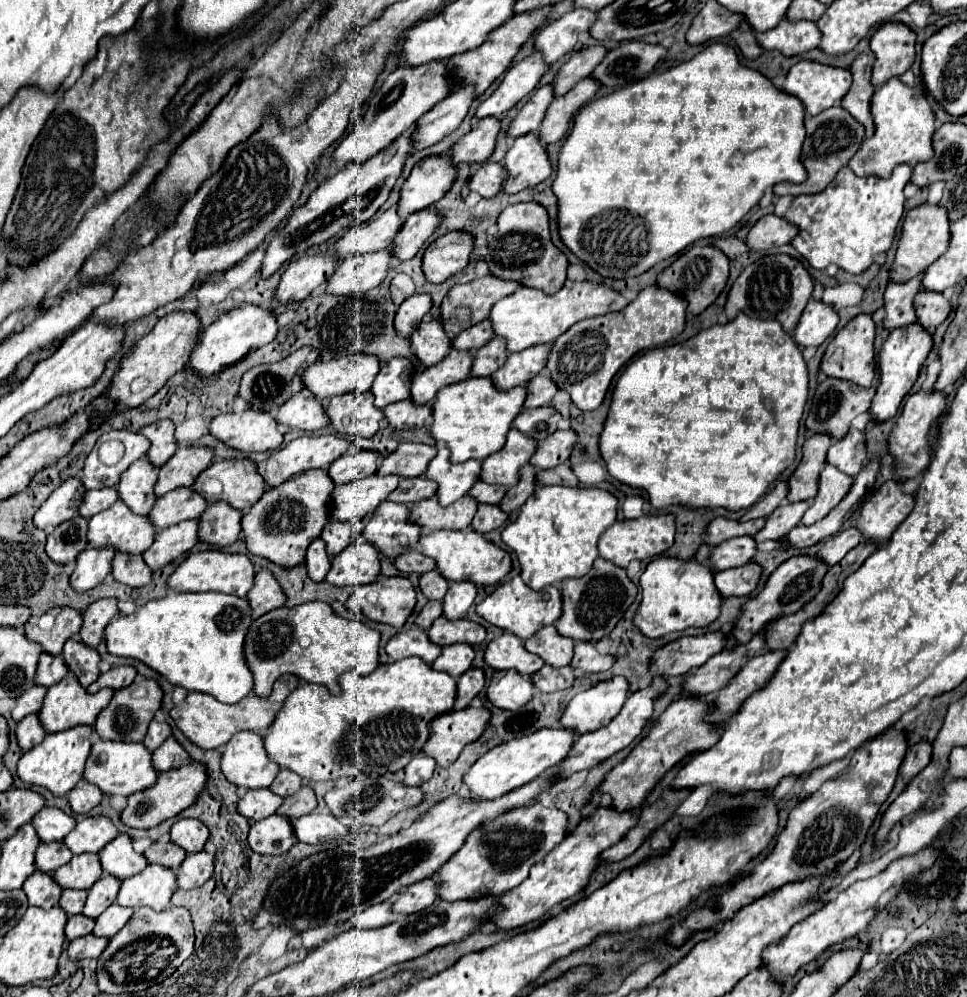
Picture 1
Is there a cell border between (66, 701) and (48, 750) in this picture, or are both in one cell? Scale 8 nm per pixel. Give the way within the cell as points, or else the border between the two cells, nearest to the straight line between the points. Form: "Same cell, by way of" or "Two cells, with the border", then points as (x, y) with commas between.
Two cells, with the border (48, 734), (60, 733), (66, 731), (67, 729), (72, 729), (76, 726), (81, 725), (94, 726)

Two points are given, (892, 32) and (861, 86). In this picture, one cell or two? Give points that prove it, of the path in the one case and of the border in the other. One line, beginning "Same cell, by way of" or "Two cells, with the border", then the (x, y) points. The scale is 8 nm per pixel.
Two cells, with the border (870, 50), (873, 52), (873, 55), (875, 55), (875, 62), (872, 64), (871, 71), (871, 83), (874, 85), (875, 88)

